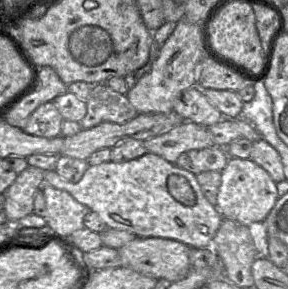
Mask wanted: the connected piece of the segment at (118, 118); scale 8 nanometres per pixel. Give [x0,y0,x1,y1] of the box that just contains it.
[80,83,138,129]

